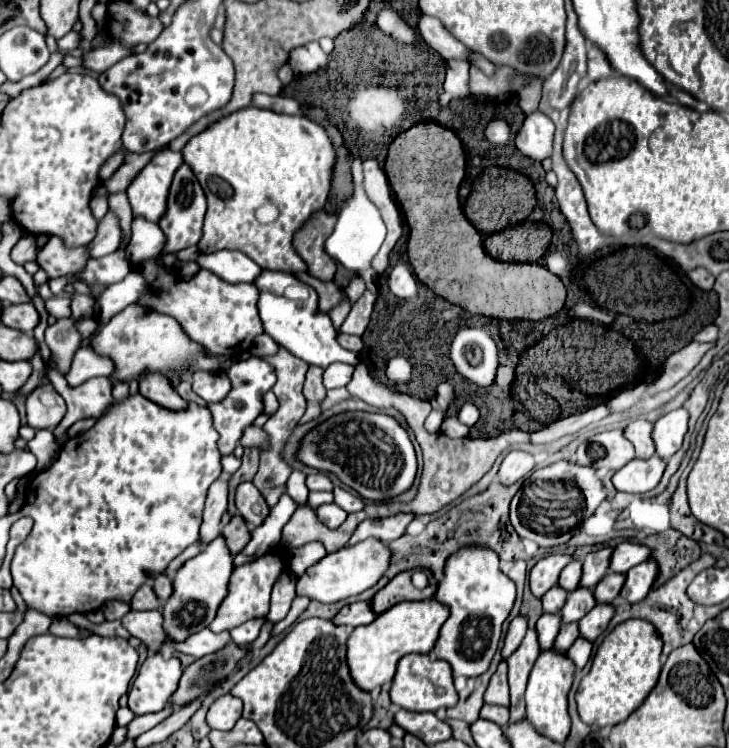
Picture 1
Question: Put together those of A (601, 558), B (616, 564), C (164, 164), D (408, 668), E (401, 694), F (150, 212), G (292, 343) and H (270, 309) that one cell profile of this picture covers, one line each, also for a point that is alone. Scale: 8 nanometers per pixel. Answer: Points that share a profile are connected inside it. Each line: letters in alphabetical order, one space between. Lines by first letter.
A
B
C F
D E
G H

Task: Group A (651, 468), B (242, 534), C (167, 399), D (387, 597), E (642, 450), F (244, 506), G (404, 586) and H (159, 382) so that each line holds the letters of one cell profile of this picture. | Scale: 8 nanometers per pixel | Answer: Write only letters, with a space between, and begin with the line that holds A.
A
B
C H
D G
E
F

